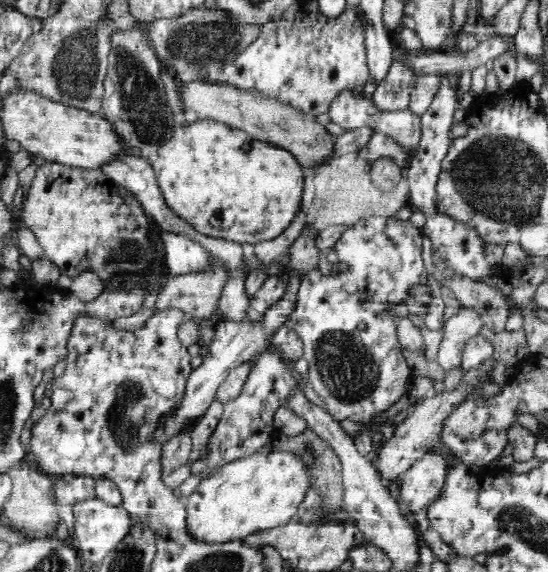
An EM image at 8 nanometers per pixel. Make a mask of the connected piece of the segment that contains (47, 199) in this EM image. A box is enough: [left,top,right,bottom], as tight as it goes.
[21,162,166,292]

